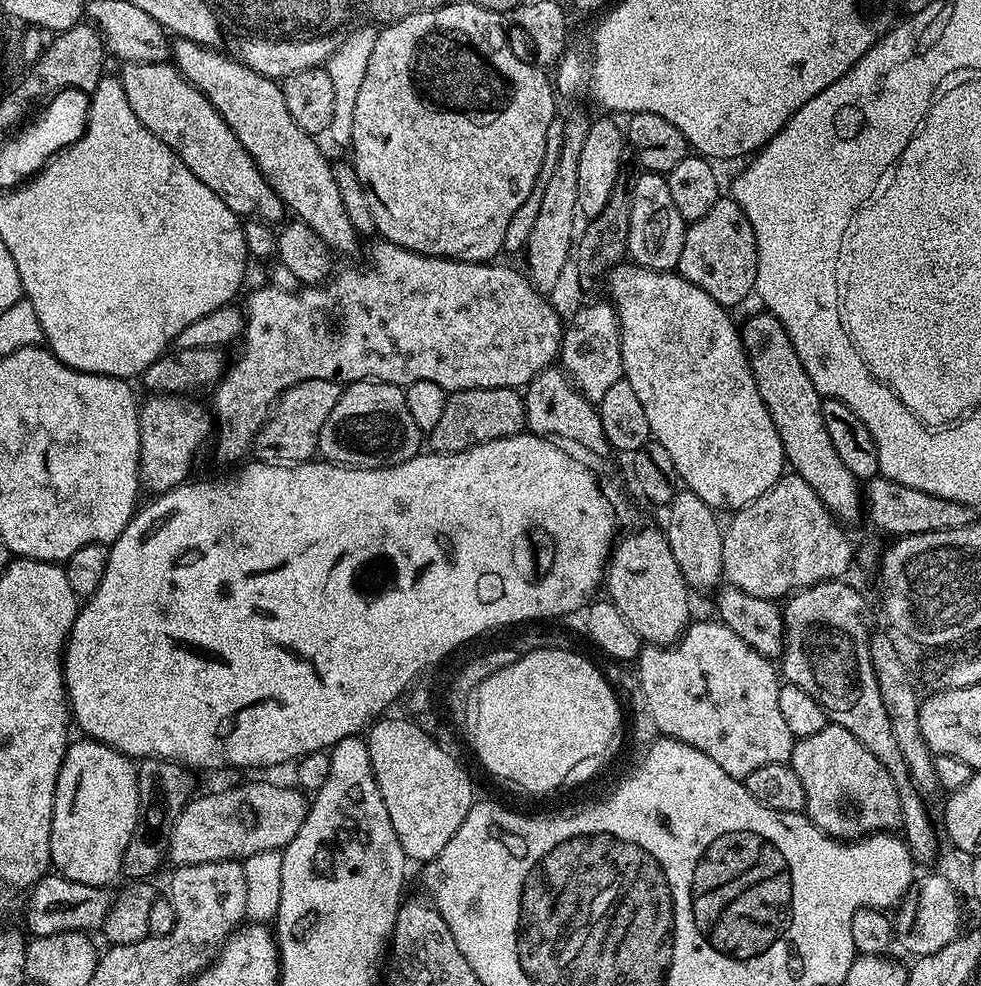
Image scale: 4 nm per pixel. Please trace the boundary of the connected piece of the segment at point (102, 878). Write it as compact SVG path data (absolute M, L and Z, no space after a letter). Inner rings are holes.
M80 738L80 741L69 743L68 753L60 767L54 790L52 807L52 825L50 826L51 867L68 880L89 884L95 888L111 885L111 880L121 875L122 858L136 824L140 821L140 791L136 774L138 768L129 757L123 756L101 740Z

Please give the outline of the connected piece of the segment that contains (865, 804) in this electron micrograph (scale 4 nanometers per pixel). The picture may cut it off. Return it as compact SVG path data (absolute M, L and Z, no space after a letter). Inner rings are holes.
M829 722L822 730L818 730L818 734L799 737L792 745L790 763L802 781L802 790L806 790L804 812L812 824L828 836L841 842L855 842L862 836L901 827L900 799L890 774L882 762L878 762L878 758L874 758L874 754L870 754L870 750L866 750L866 746L862 746L854 734L850 734L850 730Z

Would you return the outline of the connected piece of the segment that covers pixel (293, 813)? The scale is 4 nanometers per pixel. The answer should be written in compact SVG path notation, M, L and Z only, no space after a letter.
M240 784L237 788L228 788L225 792L214 793L213 796L197 795L189 800L188 805L172 820L172 833L168 835L167 859L173 860L173 865L176 866L215 860L243 862L259 852L282 850L292 841L294 834L298 834L310 807L305 793L292 788L283 788L280 784Z

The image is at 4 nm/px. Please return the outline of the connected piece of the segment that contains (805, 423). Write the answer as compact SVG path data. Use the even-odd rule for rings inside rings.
M760 310L757 316L742 324L742 335L758 394L762 394L762 402L770 410L774 426L782 438L784 459L791 471L801 476L806 486L822 498L837 520L847 522L858 519L862 516L861 481L846 470L842 458L838 458L838 450L834 450L834 442L830 442L826 422L822 422L820 413L822 398L818 390L814 390L814 382L810 382L782 322L778 322L771 312Z

